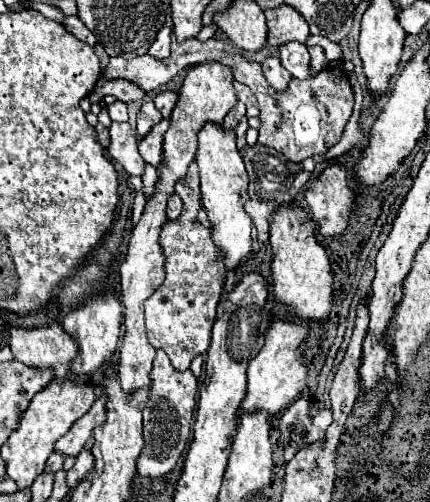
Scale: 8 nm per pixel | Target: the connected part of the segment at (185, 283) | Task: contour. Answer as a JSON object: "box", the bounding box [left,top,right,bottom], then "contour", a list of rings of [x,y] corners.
{"box":[145,163,225,371],"contour":[[[197,163],[189,165],[183,187],[185,191],[179,191],[179,183],[175,187],[175,193],[183,201],[183,213],[179,219],[167,223],[161,231],[167,277],[165,283],[145,301],[147,339],[155,349],[163,349],[169,355],[173,367],[179,371],[185,371],[195,355],[201,355],[209,349],[211,327],[215,323],[217,303],[225,279],[225,267],[221,267],[221,263],[213,263],[217,247],[213,247],[213,241],[209,239],[209,229],[197,221],[197,211],[201,209]]]}

